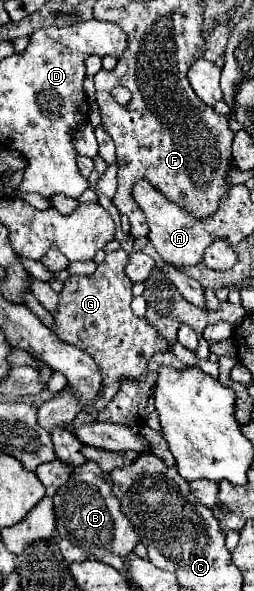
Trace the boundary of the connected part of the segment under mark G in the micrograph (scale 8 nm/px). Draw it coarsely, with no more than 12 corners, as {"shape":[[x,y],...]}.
{"shape":[[129,253],[71,275],[53,333],[99,365],[97,397],[67,385],[39,407],[41,425],[101,413],[167,341],[131,311]]}

